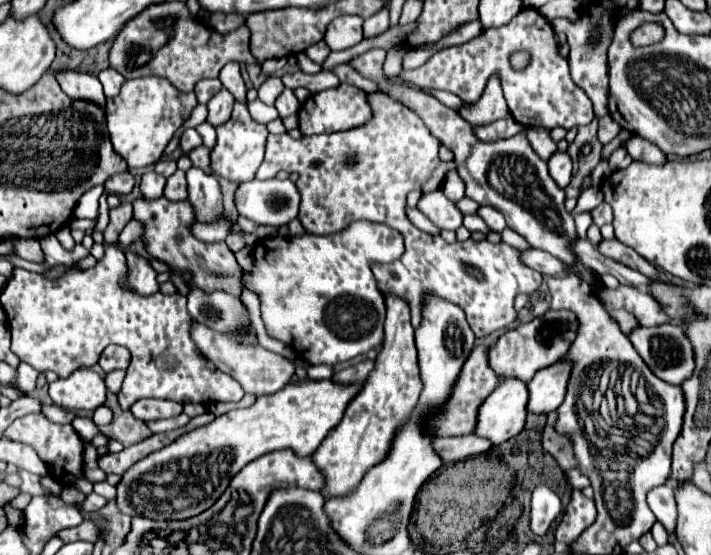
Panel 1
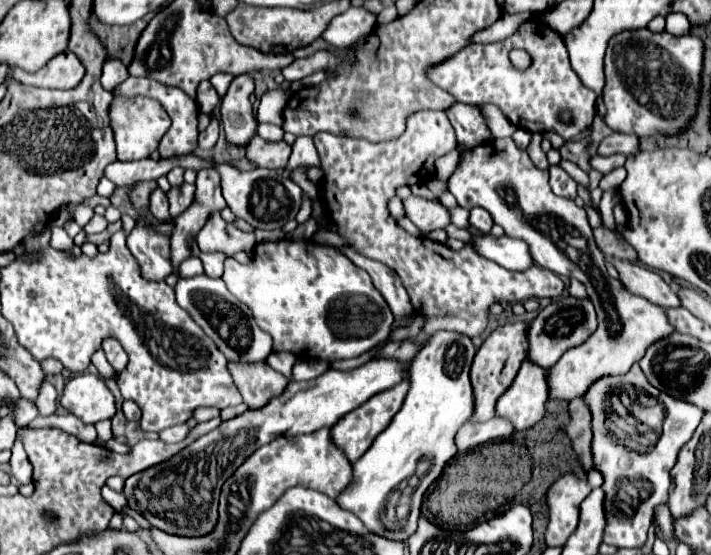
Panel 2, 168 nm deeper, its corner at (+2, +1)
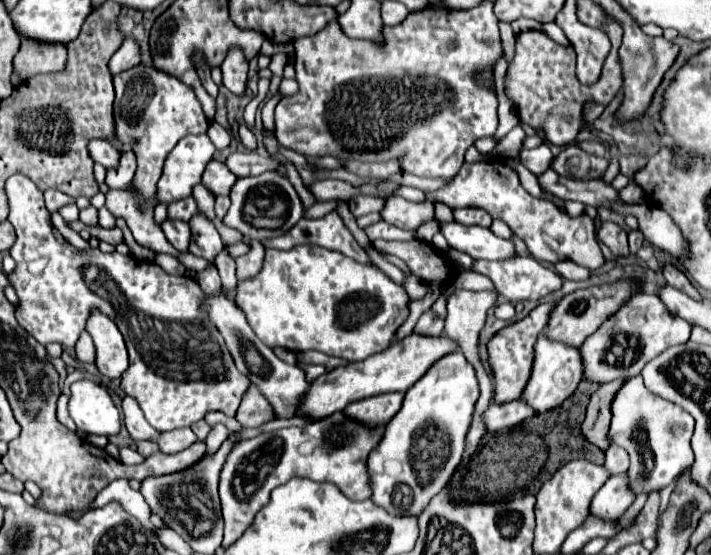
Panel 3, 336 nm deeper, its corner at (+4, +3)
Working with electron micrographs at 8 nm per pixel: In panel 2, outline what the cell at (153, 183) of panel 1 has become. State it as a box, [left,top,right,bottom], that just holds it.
[150,189,172,223]

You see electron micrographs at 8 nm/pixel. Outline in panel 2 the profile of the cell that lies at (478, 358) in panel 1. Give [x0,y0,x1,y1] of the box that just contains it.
[472,323,528,421]

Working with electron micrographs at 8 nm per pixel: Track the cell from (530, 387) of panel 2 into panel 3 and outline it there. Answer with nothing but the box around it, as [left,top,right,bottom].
[518,335,582,413]

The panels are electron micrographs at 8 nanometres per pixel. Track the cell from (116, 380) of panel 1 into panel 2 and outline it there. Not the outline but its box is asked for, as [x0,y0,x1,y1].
[92,349,114,379]

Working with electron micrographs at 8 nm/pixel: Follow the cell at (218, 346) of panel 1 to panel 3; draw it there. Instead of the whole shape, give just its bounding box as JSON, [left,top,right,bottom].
[236,385,274,427]

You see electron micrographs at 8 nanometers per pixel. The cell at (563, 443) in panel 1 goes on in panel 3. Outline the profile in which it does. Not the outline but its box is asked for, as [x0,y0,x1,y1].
[580,379,624,451]

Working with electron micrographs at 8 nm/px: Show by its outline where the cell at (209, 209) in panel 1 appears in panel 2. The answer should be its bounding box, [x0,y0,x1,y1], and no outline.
[198,213,256,257]

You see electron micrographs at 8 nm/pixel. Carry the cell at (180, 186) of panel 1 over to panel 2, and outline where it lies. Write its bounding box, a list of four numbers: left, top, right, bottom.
[168,183,194,217]

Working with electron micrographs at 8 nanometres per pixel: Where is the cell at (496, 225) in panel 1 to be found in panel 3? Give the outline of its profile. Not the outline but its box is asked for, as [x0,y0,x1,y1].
[454,207,492,227]

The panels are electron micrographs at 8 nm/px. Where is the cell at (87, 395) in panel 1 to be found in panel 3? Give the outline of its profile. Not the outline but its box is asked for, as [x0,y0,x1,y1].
[68,379,120,437]

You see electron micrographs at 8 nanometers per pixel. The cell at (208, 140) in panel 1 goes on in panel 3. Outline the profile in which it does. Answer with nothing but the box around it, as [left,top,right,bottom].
[224,171,304,243]

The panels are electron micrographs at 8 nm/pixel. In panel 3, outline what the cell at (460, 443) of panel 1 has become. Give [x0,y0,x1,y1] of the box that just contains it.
[482,401,534,433]

